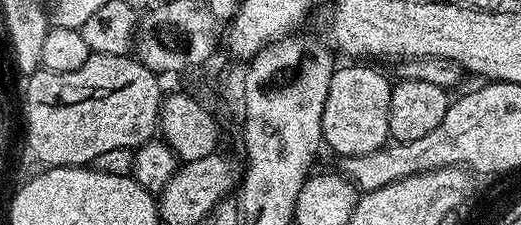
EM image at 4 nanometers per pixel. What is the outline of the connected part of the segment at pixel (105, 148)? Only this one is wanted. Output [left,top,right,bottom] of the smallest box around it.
[22,53,164,167]

